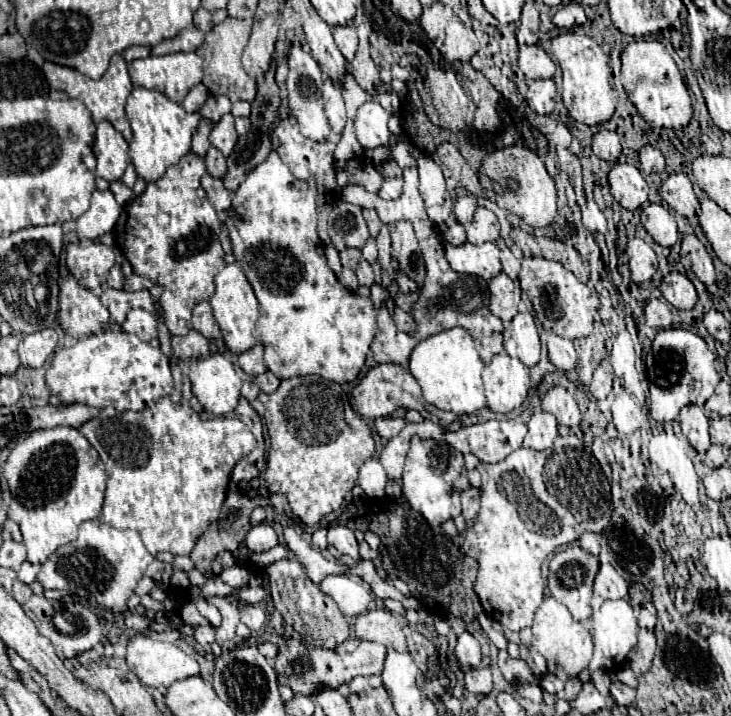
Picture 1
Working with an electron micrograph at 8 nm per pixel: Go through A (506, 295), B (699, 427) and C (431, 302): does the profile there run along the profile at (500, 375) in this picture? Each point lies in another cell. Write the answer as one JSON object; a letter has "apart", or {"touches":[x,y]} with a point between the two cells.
{"A":"apart","B":"apart","C":{"touches":[495,354]}}

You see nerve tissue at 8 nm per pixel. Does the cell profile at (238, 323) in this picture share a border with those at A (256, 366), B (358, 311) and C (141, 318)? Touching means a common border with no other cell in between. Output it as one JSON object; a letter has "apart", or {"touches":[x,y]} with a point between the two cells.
{"A":{"touches":[246,350]},"B":{"touches":[254,296]},"C":"apart"}

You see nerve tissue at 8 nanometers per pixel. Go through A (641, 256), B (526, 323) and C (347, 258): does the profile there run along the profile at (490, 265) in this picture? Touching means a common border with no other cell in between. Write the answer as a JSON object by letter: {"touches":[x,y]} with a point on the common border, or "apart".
{"A":"apart","B":"apart","C":"apart"}

